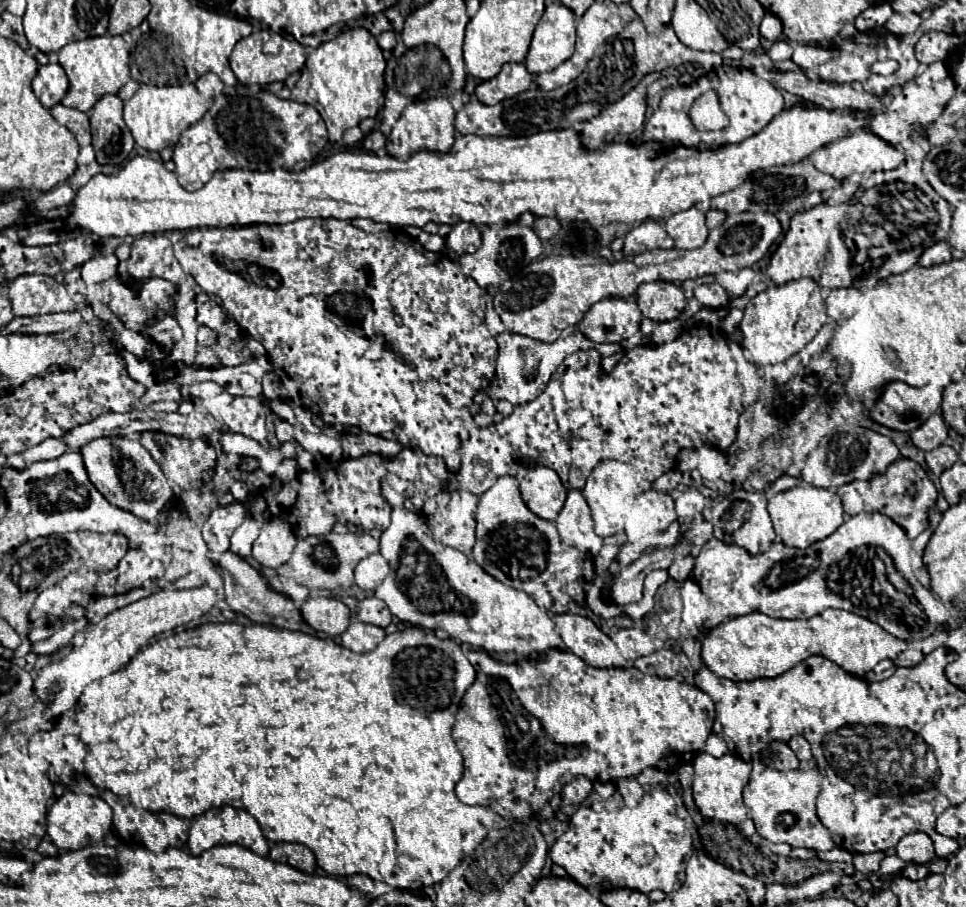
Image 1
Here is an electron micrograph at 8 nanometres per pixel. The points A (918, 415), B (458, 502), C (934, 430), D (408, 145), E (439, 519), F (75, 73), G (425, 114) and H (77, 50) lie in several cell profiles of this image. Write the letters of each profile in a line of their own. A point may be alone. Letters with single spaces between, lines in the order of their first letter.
A
B E
C
D G
F H

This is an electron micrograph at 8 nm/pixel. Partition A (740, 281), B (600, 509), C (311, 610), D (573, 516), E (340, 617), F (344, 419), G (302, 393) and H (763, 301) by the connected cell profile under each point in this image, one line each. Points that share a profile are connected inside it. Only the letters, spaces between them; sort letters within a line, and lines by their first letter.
A
B
C E
D
F G
H

